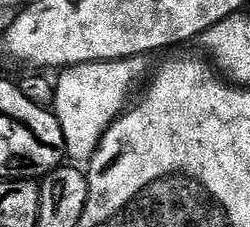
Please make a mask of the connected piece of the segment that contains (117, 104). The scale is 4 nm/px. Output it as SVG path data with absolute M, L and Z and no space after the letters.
M143 57L124 58L122 61L84 62L65 67L55 81L53 113L59 120L69 161L86 164L91 161L104 138L105 132L124 112L134 83L145 72Z

